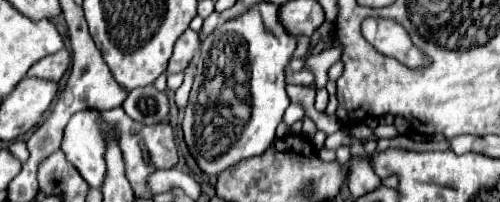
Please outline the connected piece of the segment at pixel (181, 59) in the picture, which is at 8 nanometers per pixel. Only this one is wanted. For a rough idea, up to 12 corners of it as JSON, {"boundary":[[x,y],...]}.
{"boundary":[[188,30],[174,46],[168,74],[184,72],[198,50],[198,32]]}

